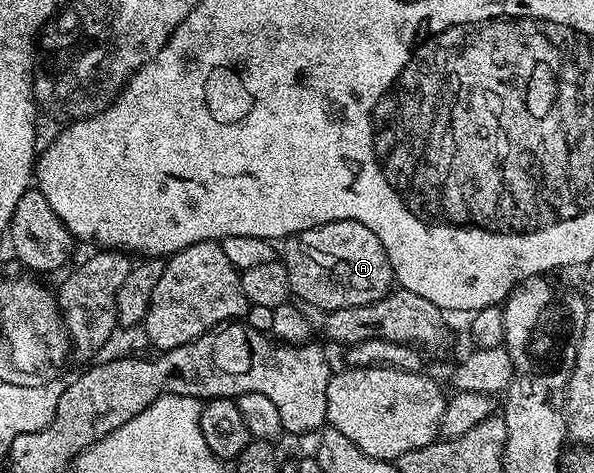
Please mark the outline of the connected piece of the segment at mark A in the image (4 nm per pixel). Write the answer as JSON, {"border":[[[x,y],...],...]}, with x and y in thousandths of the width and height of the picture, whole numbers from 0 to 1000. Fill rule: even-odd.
{"border":[[[571,465],[532,478],[522,486],[507,486],[478,505],[470,520],[471,552],[483,567],[487,611],[500,622],[520,647],[535,647],[540,660],[591,651],[604,643],[625,643],[631,634],[648,630],[663,611],[665,590],[645,516],[638,516],[638,499],[625,490],[625,482],[598,465]]]}

